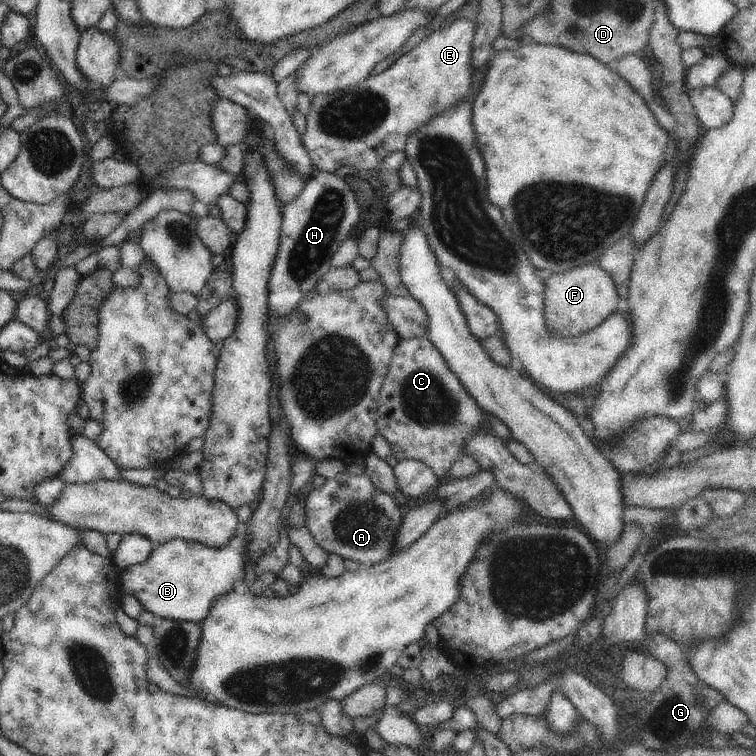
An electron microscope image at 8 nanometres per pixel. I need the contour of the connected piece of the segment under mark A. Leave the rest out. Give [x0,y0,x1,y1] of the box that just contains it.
[305,473,405,568]

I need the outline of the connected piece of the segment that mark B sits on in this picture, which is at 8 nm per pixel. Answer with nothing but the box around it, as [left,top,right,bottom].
[120,525,249,622]

